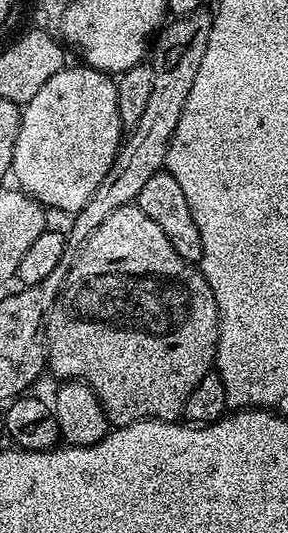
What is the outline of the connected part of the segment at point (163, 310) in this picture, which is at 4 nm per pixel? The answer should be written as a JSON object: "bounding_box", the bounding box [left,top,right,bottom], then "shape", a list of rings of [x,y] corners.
{"bounding_box":[45,202,219,427],"shape":[[[136,202],[123,205],[119,209],[115,209],[115,213],[111,213],[111,217],[107,217],[107,221],[103,221],[103,225],[99,225],[99,229],[95,229],[95,233],[91,233],[91,237],[88,241],[81,246],[80,251],[76,252],[75,258],[69,263],[69,272],[67,277],[63,281],[61,291],[57,294],[56,301],[51,305],[49,314],[45,316],[45,337],[47,340],[47,367],[51,372],[54,371],[58,375],[58,380],[81,380],[84,383],[88,383],[94,393],[98,397],[98,401],[102,405],[102,409],[105,411],[105,416],[108,422],[113,427],[126,427],[128,423],[134,423],[140,419],[167,419],[170,421],[177,421],[182,418],[185,402],[187,397],[191,397],[191,389],[195,389],[195,385],[199,385],[199,381],[203,381],[205,375],[210,374],[214,370],[217,361],[217,342],[219,341],[219,309],[215,305],[215,293],[211,293],[211,285],[207,285],[207,281],[203,277],[203,273],[194,264],[186,261],[183,257],[179,257],[179,253],[175,253],[175,249],[171,246],[171,241],[167,241],[167,235],[163,233],[163,229],[159,229],[159,225],[155,225],[155,221],[151,221],[151,217],[147,217],[147,213],[143,213],[143,209],[137,207]]]}

